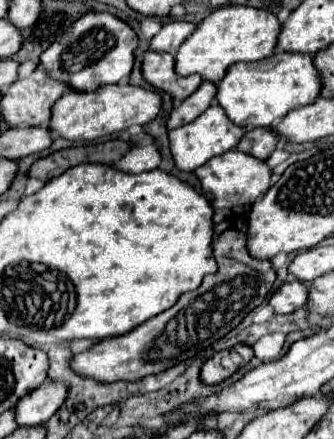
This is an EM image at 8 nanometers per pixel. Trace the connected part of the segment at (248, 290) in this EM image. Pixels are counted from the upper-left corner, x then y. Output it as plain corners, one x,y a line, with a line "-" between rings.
228,215
222,223
214,225
212,255
218,261
218,271
204,277
196,291
182,293
174,307
152,317
146,325
138,325
138,329
132,329
122,337
108,337
106,341
92,345
88,351
74,355
70,359
70,369
100,383
138,381
182,363
192,357
192,353
206,349
214,341
222,339
222,335
230,333
252,309
266,301
276,279
276,273
270,269
270,261
250,257
244,243
246,227
248,221
242,215

